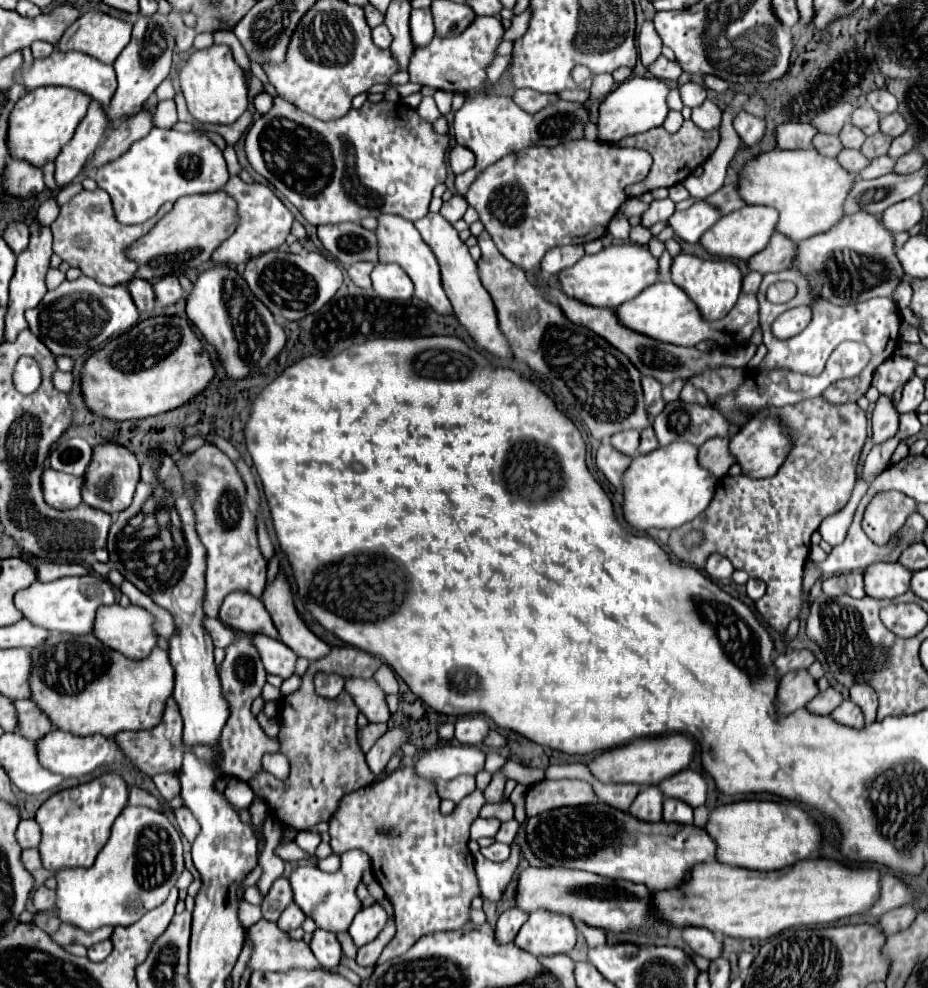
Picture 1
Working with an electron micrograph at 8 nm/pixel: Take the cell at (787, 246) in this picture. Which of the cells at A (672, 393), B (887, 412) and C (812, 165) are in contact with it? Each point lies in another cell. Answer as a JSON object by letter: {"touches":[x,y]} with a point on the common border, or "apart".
{"A":"apart","B":"apart","C":{"touches":[786,236]}}

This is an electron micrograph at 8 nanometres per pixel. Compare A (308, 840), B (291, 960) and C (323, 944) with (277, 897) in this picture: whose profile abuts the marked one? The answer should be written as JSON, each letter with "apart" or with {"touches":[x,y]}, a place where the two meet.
{"A":"apart","B":{"touches":[269,920]},"C":"apart"}

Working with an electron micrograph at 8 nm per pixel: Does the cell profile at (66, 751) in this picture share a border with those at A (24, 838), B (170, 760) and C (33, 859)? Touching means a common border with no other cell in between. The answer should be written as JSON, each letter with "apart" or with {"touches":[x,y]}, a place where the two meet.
{"A":"apart","B":{"touches":[118,747]},"C":"apart"}

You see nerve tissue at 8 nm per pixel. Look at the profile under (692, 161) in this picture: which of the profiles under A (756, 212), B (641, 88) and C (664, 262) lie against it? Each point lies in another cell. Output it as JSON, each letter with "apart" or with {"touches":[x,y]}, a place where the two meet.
{"A":"apart","B":{"touches":[638,133]},"C":"apart"}

